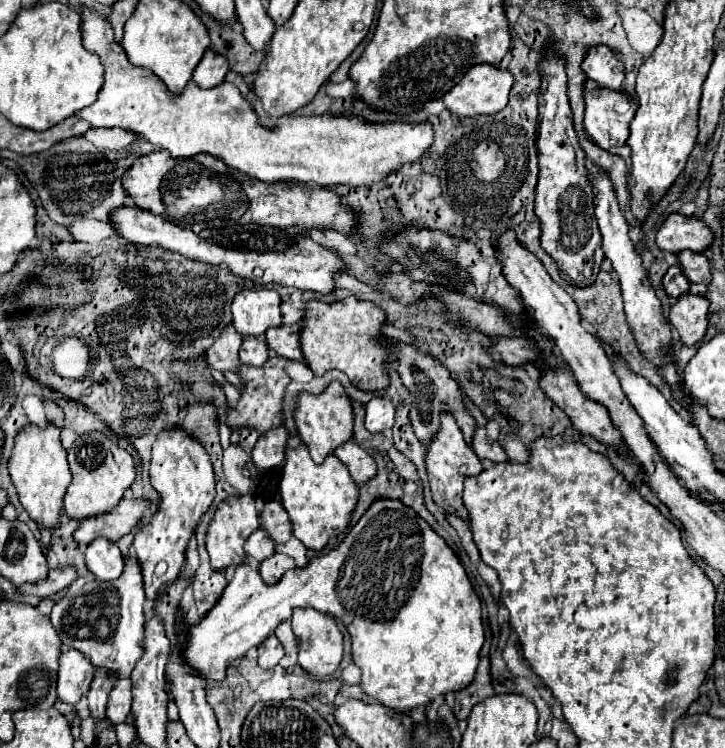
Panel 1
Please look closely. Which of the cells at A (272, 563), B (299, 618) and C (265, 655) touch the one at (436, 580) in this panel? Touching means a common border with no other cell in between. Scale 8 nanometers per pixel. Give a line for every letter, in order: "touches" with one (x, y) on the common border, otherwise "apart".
A: touches (275, 583)
B: touches (315, 609)
C: touches (264, 638)

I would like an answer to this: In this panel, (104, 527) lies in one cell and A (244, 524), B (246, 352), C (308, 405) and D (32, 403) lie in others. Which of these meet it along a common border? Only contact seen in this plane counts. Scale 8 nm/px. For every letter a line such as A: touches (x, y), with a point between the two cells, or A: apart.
A: apart
B: apart
C: apart
D: apart

